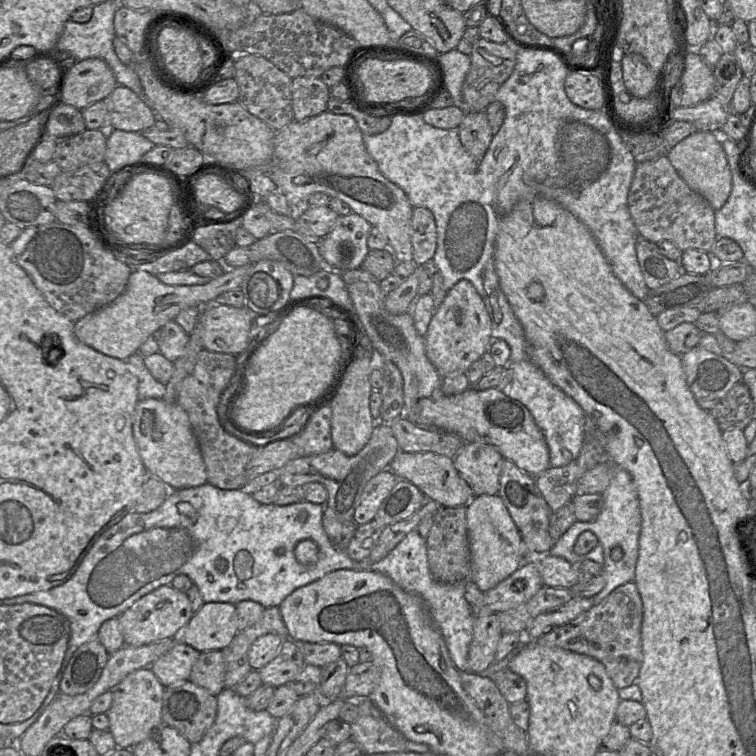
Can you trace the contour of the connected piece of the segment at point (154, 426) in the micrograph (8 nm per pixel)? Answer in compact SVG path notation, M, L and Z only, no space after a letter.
M139 399L133 414L133 436L140 458L149 475L163 481L171 490L207 483L205 463L186 411L177 402Z

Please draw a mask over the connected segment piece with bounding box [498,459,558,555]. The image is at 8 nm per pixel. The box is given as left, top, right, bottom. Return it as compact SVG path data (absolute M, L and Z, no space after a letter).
M504 459L498 495L516 524L527 550L537 555L548 553L558 540L549 532L553 512L537 488L536 478L517 467L512 461Z

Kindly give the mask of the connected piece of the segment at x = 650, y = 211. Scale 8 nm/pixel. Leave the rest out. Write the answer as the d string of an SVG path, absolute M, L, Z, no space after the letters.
M667 155L636 164L628 206L639 236L651 242L670 240L682 251L696 248L709 253L717 240L714 209L685 183Z

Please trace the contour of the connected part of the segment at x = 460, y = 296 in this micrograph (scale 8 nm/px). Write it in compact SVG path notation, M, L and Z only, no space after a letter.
M460 280L454 285L431 319L424 336L426 355L438 372L443 376L466 372L473 362L480 359L489 350L492 323L483 298L469 280Z

